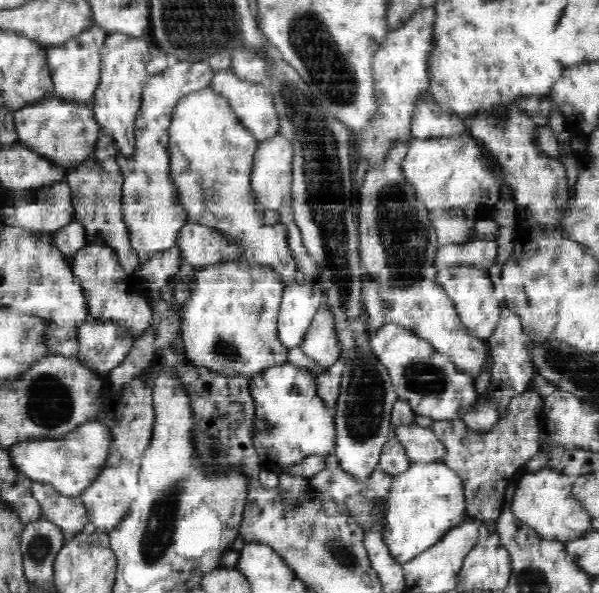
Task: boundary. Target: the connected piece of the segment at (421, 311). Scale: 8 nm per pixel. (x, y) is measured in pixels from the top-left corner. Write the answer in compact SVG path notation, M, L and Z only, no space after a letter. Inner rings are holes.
M369 279L365 286L365 299L366 299L366 311L370 315L370 333L374 334L377 328L380 328L387 322L396 322L406 327L414 329L421 336L426 338L430 342L430 345L441 354L447 356L447 359L454 364L454 366L467 374L470 378L475 379L486 372L490 372L490 350L489 343L484 339L476 339L461 323L460 317L454 308L454 303L450 298L446 296L446 293L442 290L433 279L420 282L414 286L405 288L392 288L387 284L378 284Z

